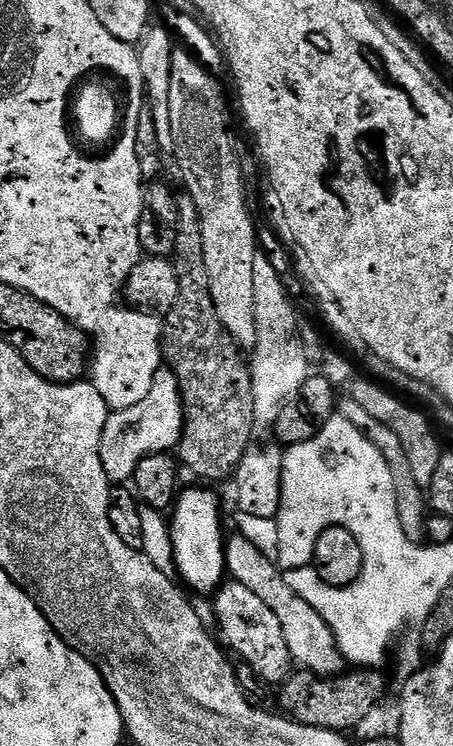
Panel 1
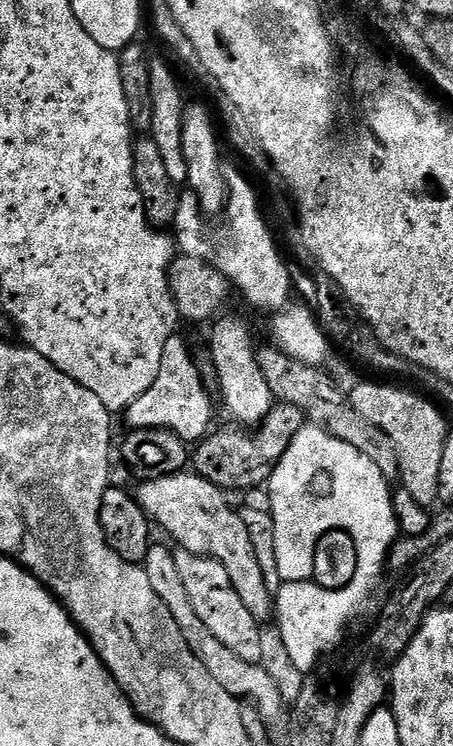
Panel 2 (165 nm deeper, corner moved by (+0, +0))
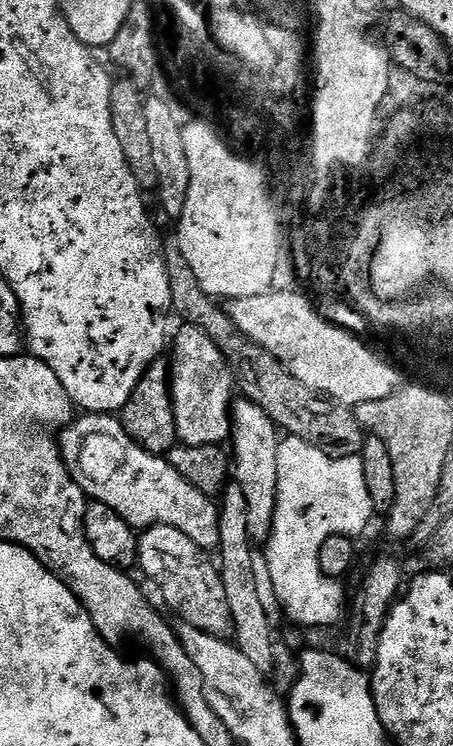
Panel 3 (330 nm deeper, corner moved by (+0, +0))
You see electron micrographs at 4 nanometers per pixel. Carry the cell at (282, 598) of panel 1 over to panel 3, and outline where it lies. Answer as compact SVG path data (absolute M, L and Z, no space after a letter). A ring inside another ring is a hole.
M103 412L80 414L58 436L60 457L66 462L74 482L89 501L97 500L114 510L131 528L143 530L155 524L174 526L205 550L220 546L220 510L213 497L202 494L167 458L150 454L122 426L119 418Z

